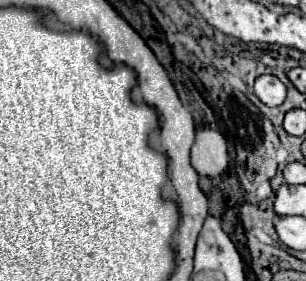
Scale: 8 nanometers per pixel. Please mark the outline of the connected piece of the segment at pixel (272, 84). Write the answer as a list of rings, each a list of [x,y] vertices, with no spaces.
[[[261,75],[255,81],[255,95],[269,107],[277,107],[285,101],[285,85],[275,75]]]

